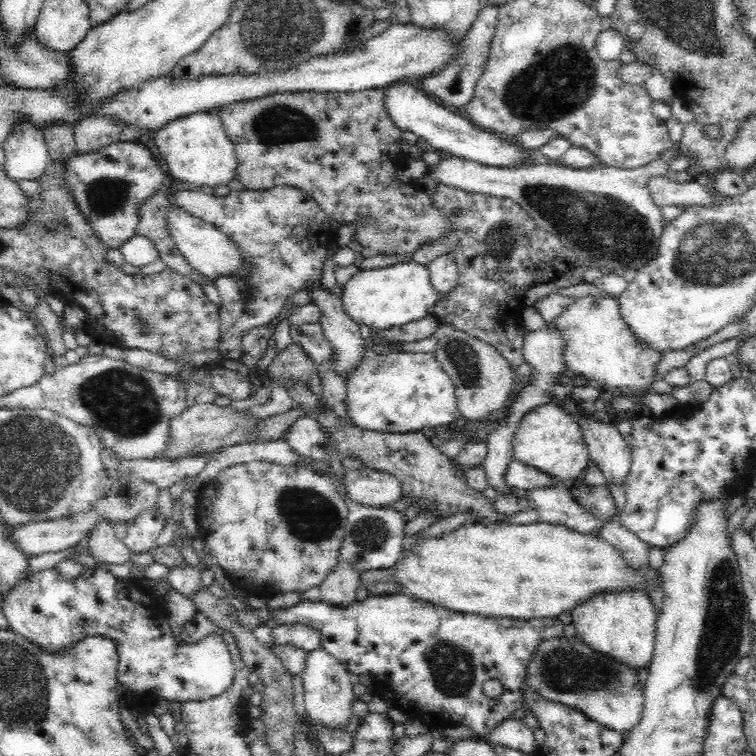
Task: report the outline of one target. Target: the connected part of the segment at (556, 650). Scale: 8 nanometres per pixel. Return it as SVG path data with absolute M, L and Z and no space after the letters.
M552 638L538 646L538 652L528 664L525 682L533 690L583 712L590 720L620 734L628 734L640 722L643 711L643 691L638 667L616 661L582 641Z

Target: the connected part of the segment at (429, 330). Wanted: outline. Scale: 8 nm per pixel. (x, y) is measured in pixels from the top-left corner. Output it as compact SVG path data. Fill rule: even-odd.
M428 312L424 318L404 324L400 327L390 327L386 330L378 331L373 338L373 344L378 342L416 342L416 340L424 340L431 335L434 335L436 328L440 322L437 317Z

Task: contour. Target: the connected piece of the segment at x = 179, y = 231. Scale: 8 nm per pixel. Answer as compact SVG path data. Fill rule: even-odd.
M172 198L167 209L165 230L167 230L169 239L196 272L201 276L215 279L226 273L237 275L243 271L243 262L239 258L237 248L229 242L222 231L216 230L212 225L183 210Z

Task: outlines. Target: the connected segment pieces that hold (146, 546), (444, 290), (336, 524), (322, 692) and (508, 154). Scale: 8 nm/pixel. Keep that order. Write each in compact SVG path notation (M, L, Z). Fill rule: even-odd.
M157 508L142 512L140 518L136 518L132 524L127 525L126 536L122 542L132 556L152 551L158 546L156 539L165 525L163 516Z
M438 256L436 260L427 262L426 267L430 288L438 299L446 298L458 284L458 269L452 256Z
M260 460L250 461L242 464L228 465L223 468L222 472L216 476L216 479L211 481L209 485L198 491L197 497L197 516L200 520L198 537L204 541L206 546L210 548L210 556L216 562L216 565L223 568L225 574L230 578L236 578L238 582L246 582L244 590L254 594L256 586L262 588L272 588L278 593L298 592L301 600L307 600L312 597L317 588L326 580L328 574L336 568L339 561L339 551L345 536L345 526L347 523L348 509L346 503L340 497L338 486L334 482L331 474L323 474L318 467L305 462L302 464L276 464L271 462L262 462Z
M323 647L311 650L308 652L301 679L305 693L304 700L301 701L302 711L309 716L313 724L321 726L323 730L345 730L353 724L352 702L356 698L352 694L352 685L355 679L336 657L328 654Z
M404 81L390 84L383 89L383 107L396 128L402 132L414 132L437 152L444 150L458 158L493 167L512 167L528 160L524 149L502 141L492 133L482 131L468 119L448 110L444 104L440 105L428 98L420 88L414 89Z

